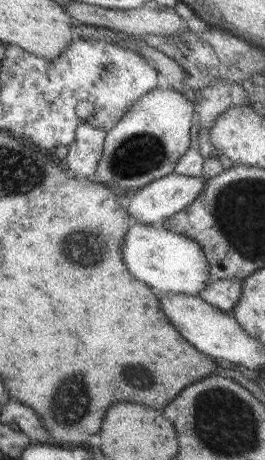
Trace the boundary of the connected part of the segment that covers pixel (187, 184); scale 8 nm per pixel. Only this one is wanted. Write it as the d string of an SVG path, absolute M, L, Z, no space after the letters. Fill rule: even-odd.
M171 173L135 190L126 205L131 220L148 225L161 226L173 213L191 204L204 187L206 178Z

